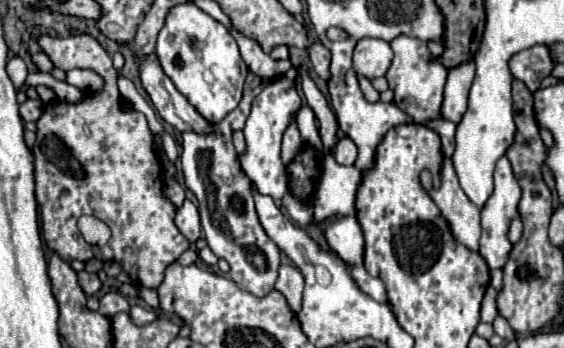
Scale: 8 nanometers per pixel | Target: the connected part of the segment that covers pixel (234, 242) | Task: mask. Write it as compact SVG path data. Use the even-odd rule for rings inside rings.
M253 71L247 75L243 99L223 121L217 123L213 133L183 133L183 153L181 153L181 167L185 175L185 185L195 193L199 201L201 225L205 231L205 239L209 249L223 257L231 265L231 279L243 289L253 293L255 297L265 297L275 289L277 271L281 265L281 251L279 247L265 235L253 201L253 185L245 171L241 169L239 155L233 147L233 131L243 129L249 117L253 99L261 93L261 77Z

